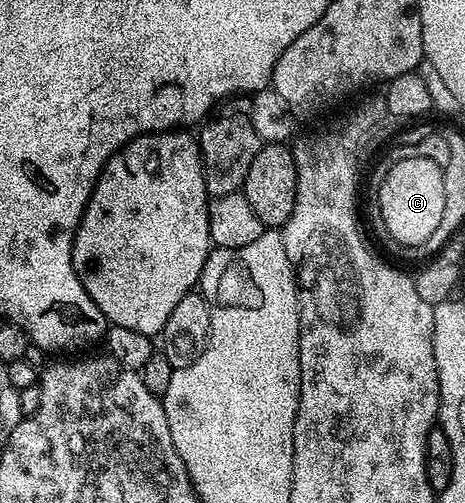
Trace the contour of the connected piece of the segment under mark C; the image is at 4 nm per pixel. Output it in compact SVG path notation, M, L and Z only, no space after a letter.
M429 159L401 160L390 168L377 189L377 195L377 213L384 220L385 228L393 240L403 246L425 244L437 224L441 224L441 212L445 212L443 168Z

